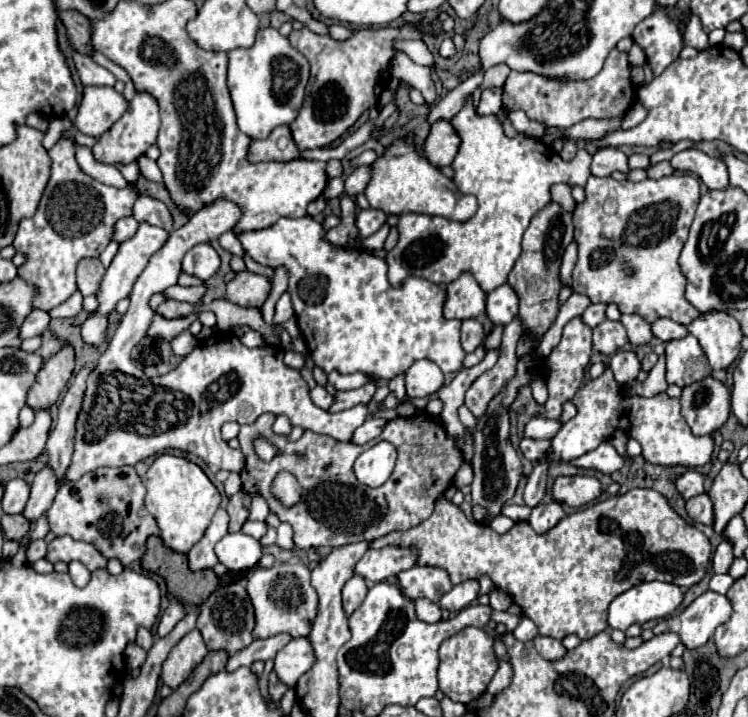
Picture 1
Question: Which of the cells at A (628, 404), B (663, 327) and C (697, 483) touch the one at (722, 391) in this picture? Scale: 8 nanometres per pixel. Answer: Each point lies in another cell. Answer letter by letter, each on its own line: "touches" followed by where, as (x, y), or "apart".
A: touches (688, 424)
B: apart
C: apart

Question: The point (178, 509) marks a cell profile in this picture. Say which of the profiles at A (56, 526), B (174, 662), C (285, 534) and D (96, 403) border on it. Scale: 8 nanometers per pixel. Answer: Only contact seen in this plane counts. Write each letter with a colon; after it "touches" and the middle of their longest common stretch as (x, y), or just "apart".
A: touches (147, 509)
B: apart
C: apart
D: touches (157, 455)

